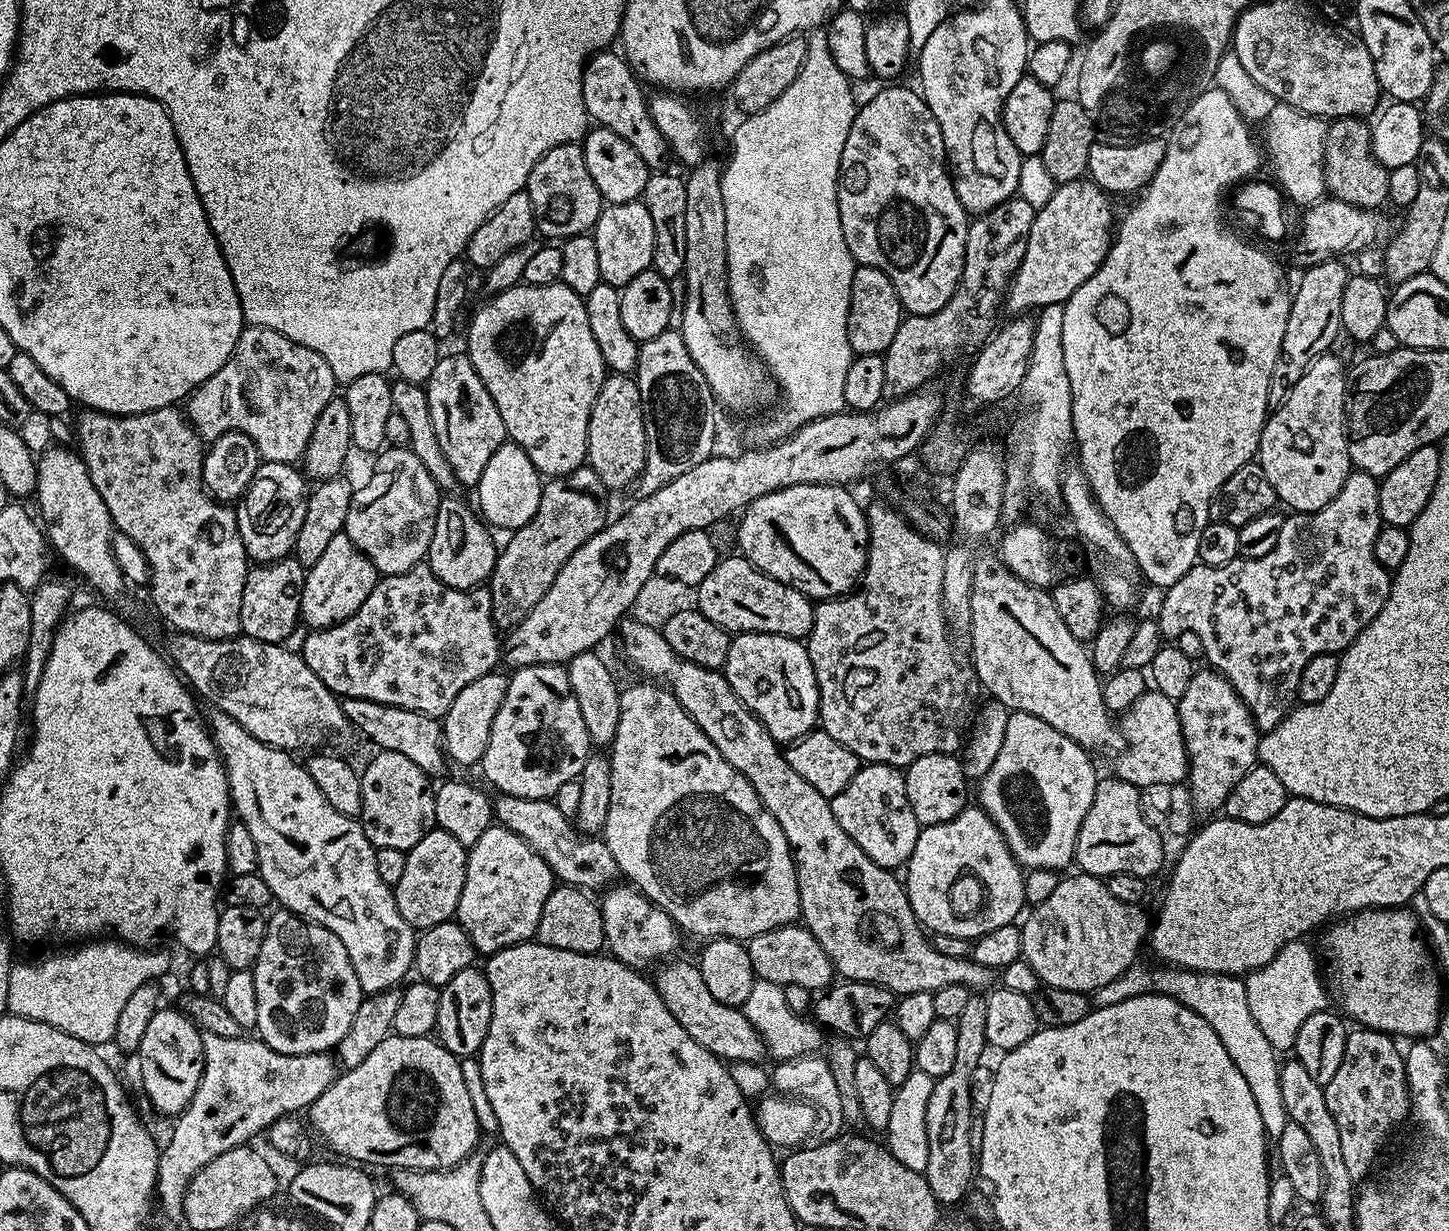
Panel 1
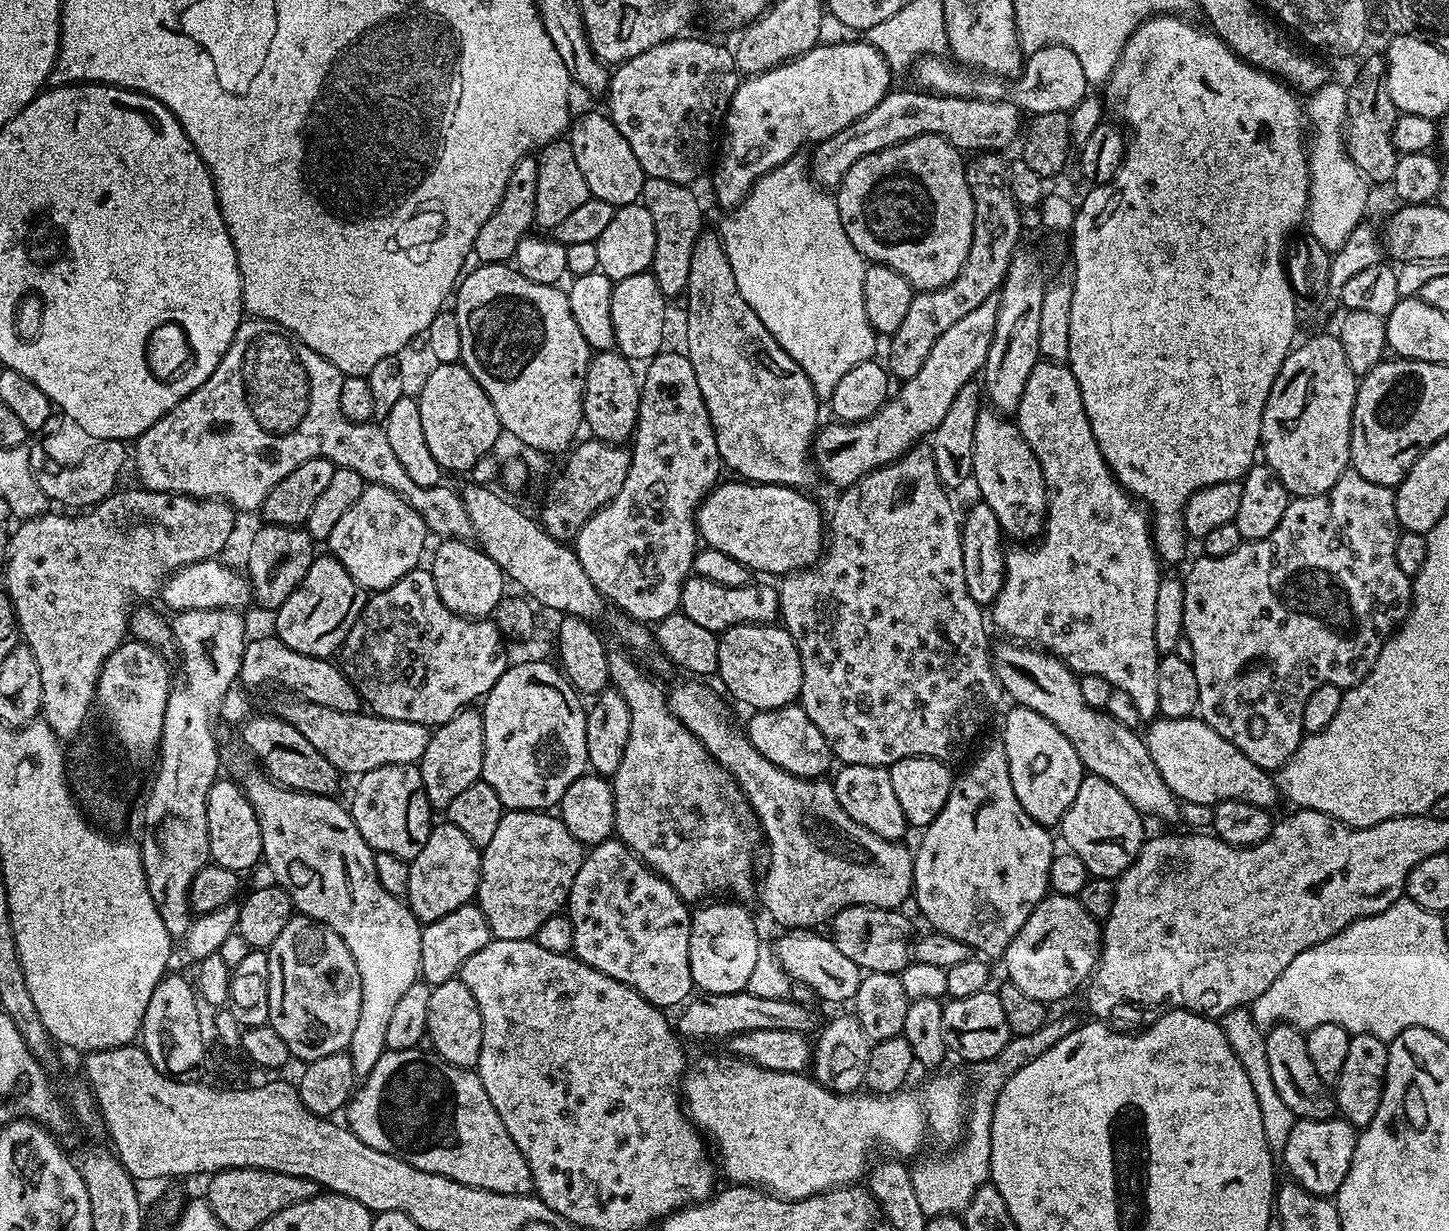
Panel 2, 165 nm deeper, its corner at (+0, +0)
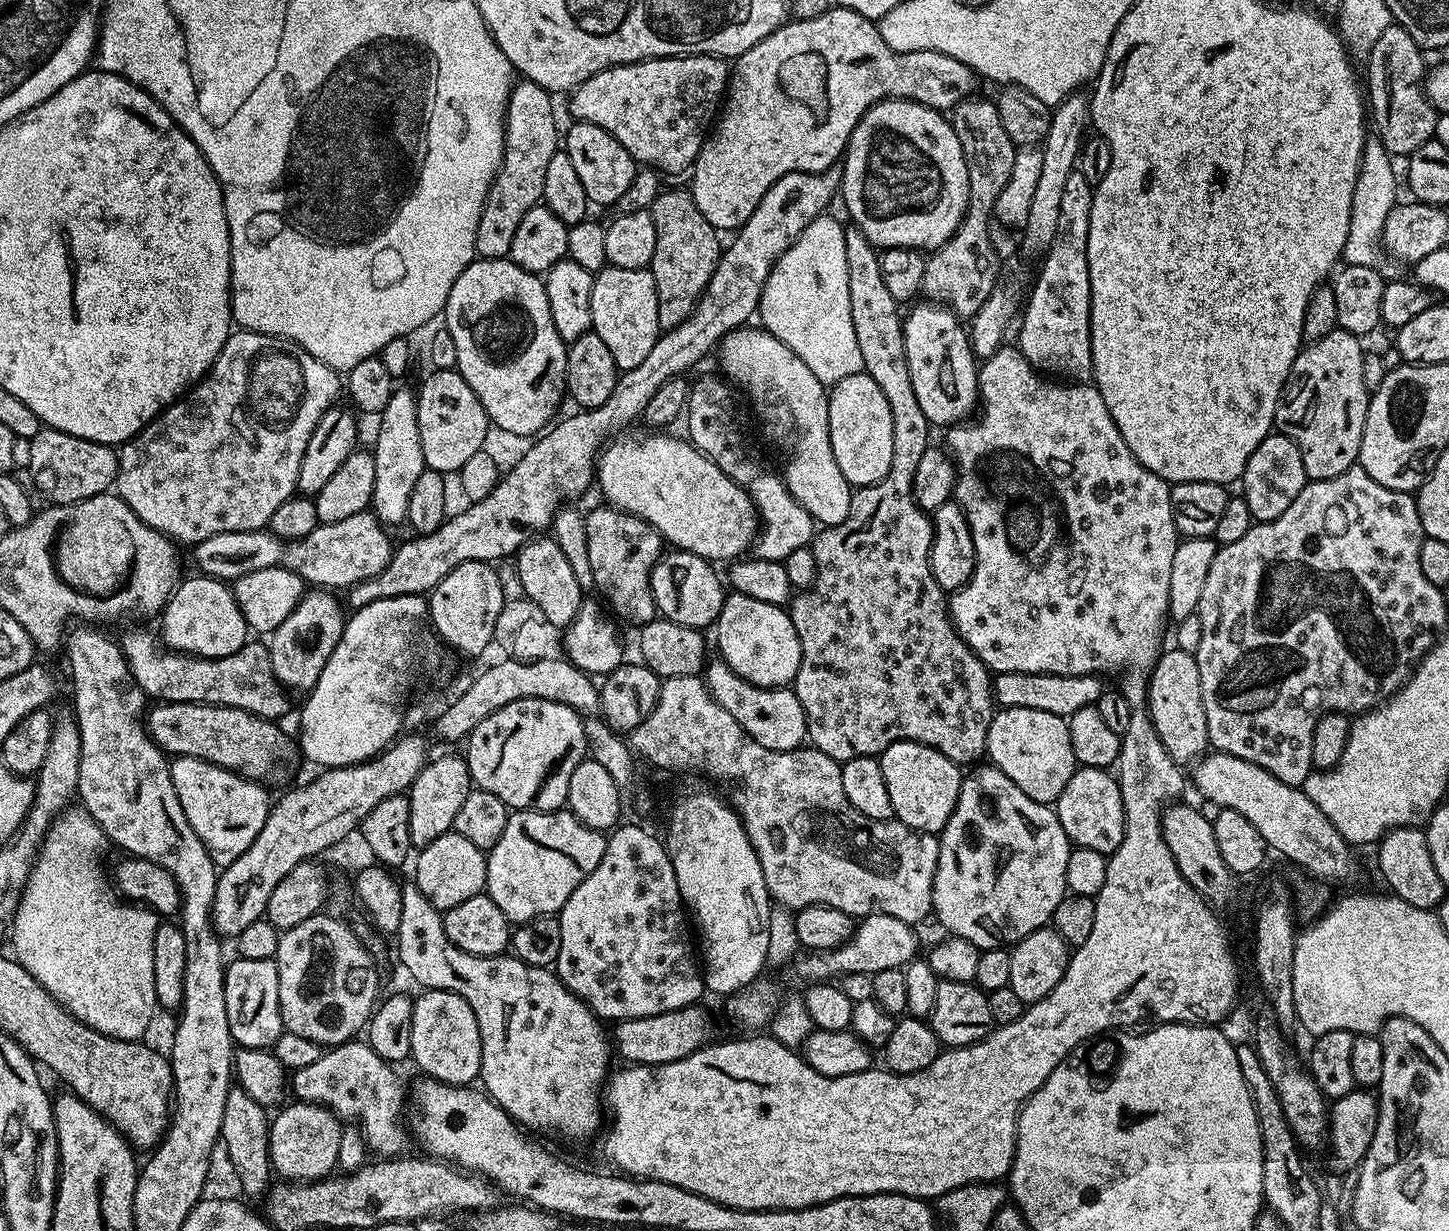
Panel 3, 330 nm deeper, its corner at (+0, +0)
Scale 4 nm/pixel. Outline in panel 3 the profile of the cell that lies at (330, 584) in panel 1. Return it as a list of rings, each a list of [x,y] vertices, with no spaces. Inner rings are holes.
[[[328,590],[305,591],[298,606],[290,610],[290,618],[286,618],[286,622],[282,622],[282,626],[278,626],[275,632],[271,633],[273,672],[285,689],[293,688],[301,694],[311,692],[322,675],[330,654],[334,654],[334,646],[338,646],[342,638],[346,612],[342,604],[340,609],[339,602],[332,596],[335,595]]]

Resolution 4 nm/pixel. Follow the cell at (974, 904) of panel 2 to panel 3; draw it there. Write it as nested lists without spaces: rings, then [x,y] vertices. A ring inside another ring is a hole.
[[[984,762],[979,766],[973,767],[969,772],[972,773],[969,776],[967,773],[961,779],[958,802],[954,806],[946,826],[938,833],[940,849],[938,850],[938,864],[934,870],[932,912],[934,916],[940,919],[940,924],[945,928],[943,930],[945,933],[958,938],[966,938],[966,942],[974,942],[974,946],[978,946],[982,950],[1014,946],[1022,938],[1030,935],[1031,932],[1036,932],[1040,928],[1045,927],[1051,921],[1058,902],[1062,902],[1062,898],[1068,892],[1066,858],[1070,858],[1073,845],[1068,839],[1066,830],[1062,830],[1062,822],[1056,817],[1055,807],[1034,802],[1034,798],[1026,798],[1026,794],[1022,794],[1022,790],[1018,790],[1018,786],[1014,786],[1014,782],[1010,782],[1010,778],[1006,778],[1006,774],[1002,774],[1002,770],[996,767],[995,764]]]

